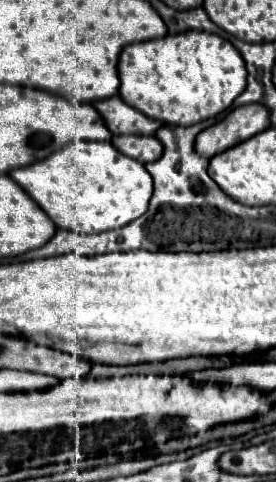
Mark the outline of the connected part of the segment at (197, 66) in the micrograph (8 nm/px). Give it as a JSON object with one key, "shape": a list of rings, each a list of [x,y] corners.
{"shape":[[[184,31],[132,43],[118,61],[118,95],[140,113],[168,125],[194,125],[228,109],[246,89],[242,55],[226,39],[206,31]]]}

